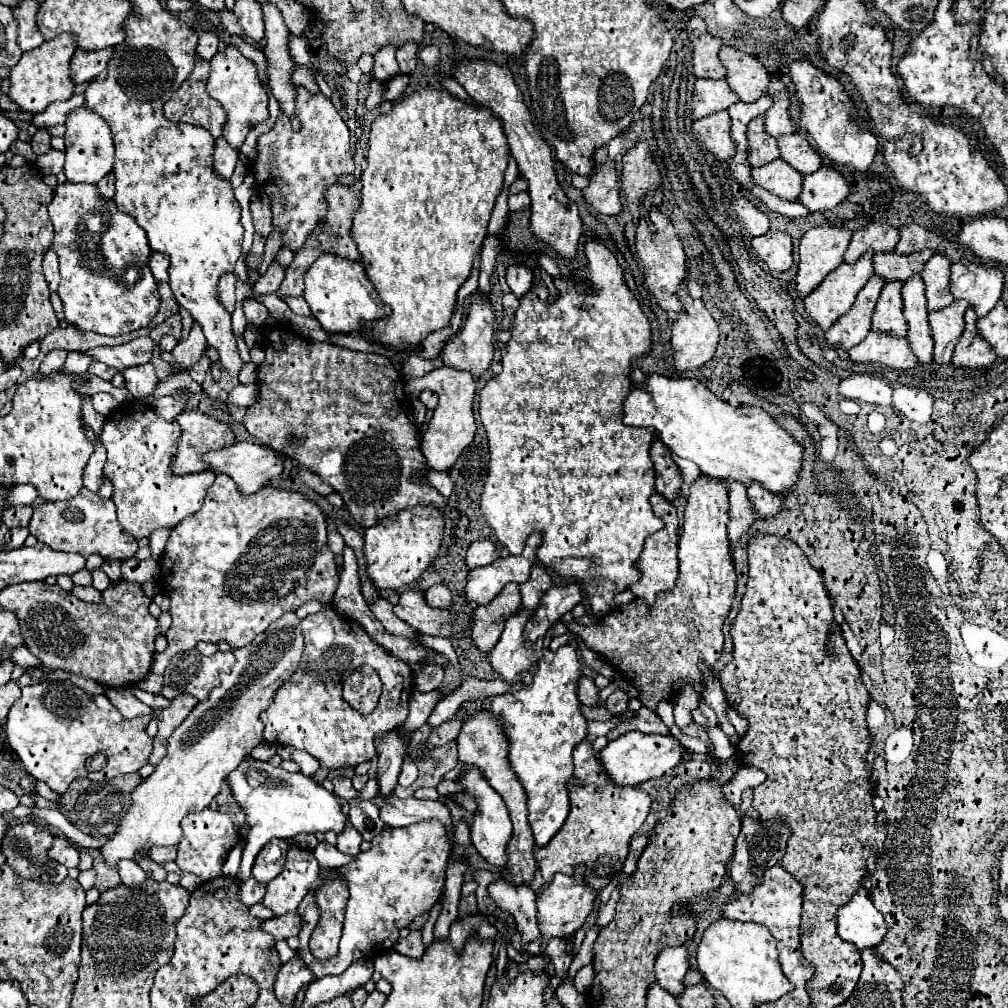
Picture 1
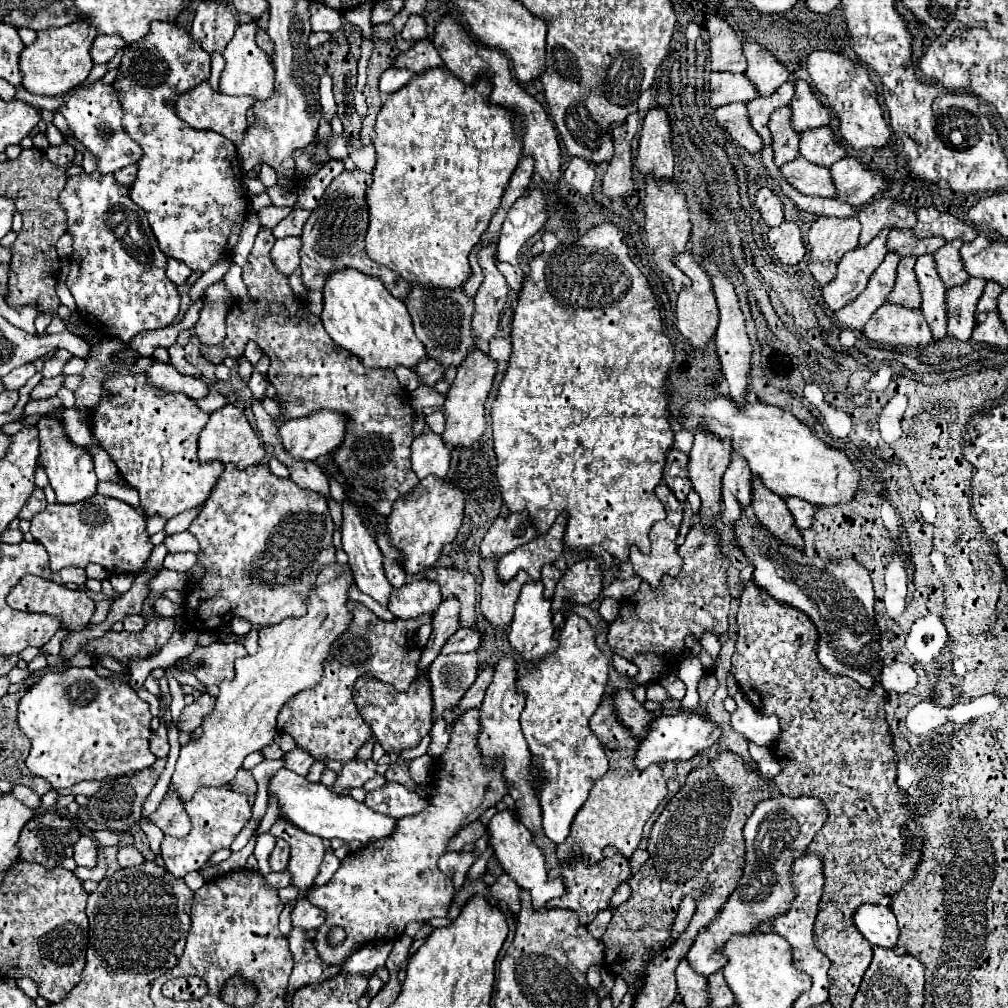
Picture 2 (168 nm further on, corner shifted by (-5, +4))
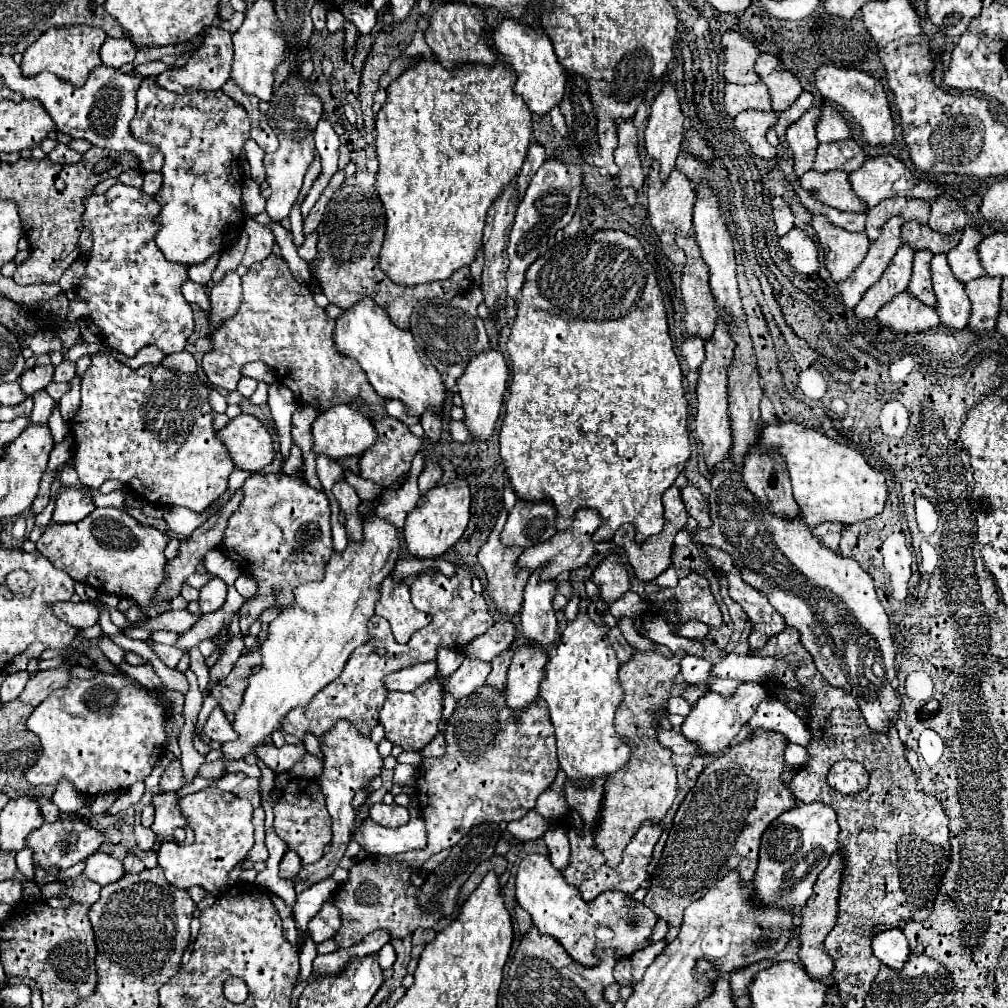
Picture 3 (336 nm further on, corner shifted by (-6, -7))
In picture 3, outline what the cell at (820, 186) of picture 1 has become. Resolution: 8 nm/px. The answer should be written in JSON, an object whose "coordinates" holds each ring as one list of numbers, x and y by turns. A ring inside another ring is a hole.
{"coordinates":[[882,155,882,157,872,157,872,159,866,159,864,165,858,169,858,171,852,171,848,175,848,181,852,185,852,191,858,195,858,199,862,203,866,203,868,209,876,207,880,201,884,199,892,199,892,197,908,197,908,199,914,199,914,197,920,197,920,199,934,199,940,195,940,189,938,187,932,187,928,179,922,179,918,177,916,173,912,175,906,165,896,159,894,155]]}

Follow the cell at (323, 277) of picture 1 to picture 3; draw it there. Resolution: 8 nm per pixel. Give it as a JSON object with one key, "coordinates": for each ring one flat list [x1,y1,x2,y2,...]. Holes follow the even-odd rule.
{"coordinates":[[366,297,360,303,354,303,336,319,334,343,340,355,356,359,378,395,404,401,410,415,422,415,426,407,434,407,438,413,442,411,446,389,440,373,419,348,412,333,394,327,384,307,372,303,372,299]]}

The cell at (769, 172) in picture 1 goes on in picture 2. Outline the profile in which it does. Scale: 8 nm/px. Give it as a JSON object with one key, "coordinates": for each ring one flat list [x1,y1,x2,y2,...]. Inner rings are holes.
{"coordinates":[[803,156,787,162,787,166,783,166,781,172,799,192,807,196,823,196,823,198,837,196,835,184,831,180,831,170,811,164]]}

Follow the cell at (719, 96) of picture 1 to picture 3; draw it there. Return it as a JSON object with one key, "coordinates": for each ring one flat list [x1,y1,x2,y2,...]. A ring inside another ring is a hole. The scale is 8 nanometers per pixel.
{"coordinates":[[727,83,724,87,724,107,730,117,746,109,770,111,770,95,764,83,738,85]]}

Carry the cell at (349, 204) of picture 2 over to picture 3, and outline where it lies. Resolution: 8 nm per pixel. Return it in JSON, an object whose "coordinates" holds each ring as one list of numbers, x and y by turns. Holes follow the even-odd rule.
{"coordinates":[[362,169,356,171,352,177,348,177,336,195,328,201,328,207,324,211,324,217,320,221,318,233,318,257,310,263,310,271,318,281,320,291,328,297,330,303,338,305,340,309,346,309,354,305,364,295,372,297,378,305,382,305,390,319,398,325,408,329,408,319,414,309,414,305,424,297,446,297,452,299,454,295,468,291,472,285,472,277,468,267,458,269,448,281,434,281,426,285,396,285,386,273,382,273,378,265,378,251,380,243,384,241,384,207,374,191,376,175]]}

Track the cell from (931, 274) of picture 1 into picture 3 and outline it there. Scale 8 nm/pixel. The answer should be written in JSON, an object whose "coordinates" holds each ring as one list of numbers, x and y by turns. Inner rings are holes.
{"coordinates":[[966,227,960,243,952,251,948,251,948,265,960,283,968,283,972,279,986,275,976,257,976,245,982,239,984,237,978,231,974,231,972,227]]}

